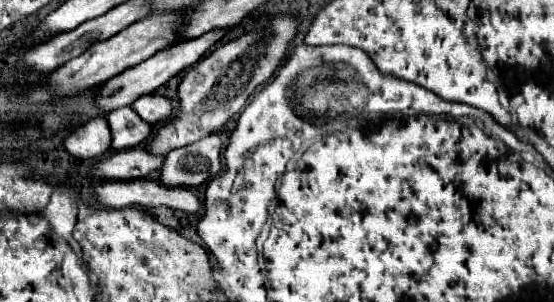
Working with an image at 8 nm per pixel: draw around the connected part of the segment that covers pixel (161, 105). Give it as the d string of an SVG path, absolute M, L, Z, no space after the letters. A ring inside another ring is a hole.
M157 93L139 97L131 107L139 113L139 117L143 117L147 123L153 123L153 125L167 121L173 113L173 101L165 95L157 95Z

